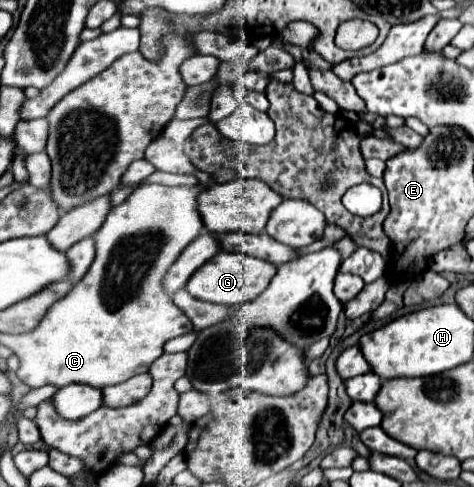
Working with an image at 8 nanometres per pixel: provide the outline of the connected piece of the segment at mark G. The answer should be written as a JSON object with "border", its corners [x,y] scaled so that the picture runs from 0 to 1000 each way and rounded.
{"border":[[[456,520],[443,536],[435,536],[392,581],[392,598],[422,614],[422,618],[443,618],[460,626],[498,626],[498,622],[519,622],[540,614],[574,577],[582,565],[582,544],[527,528],[519,520]]]}

